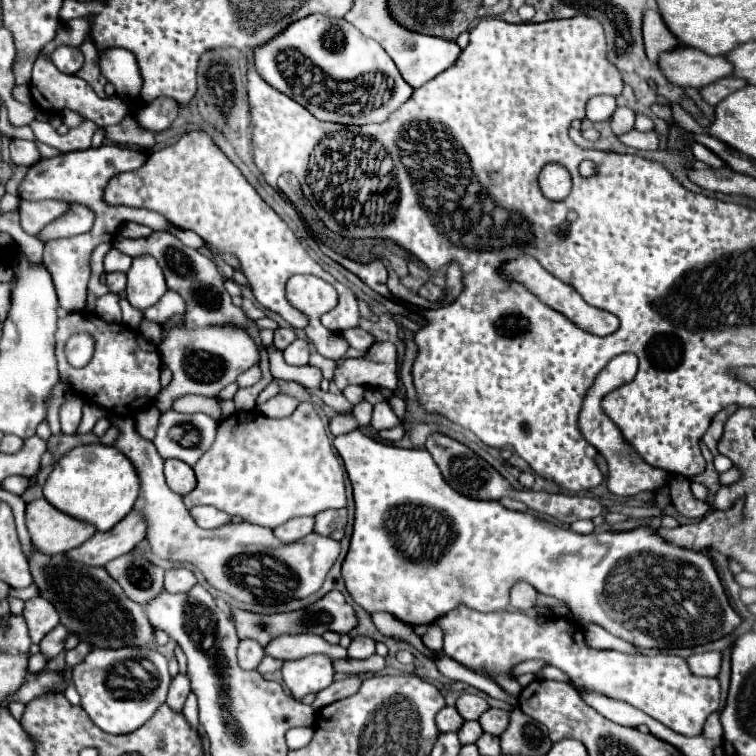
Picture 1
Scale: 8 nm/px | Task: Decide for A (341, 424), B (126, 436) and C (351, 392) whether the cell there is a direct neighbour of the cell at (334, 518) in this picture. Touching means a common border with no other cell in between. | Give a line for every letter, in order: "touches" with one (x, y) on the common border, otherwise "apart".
A: apart
B: touches (327, 536)
C: apart

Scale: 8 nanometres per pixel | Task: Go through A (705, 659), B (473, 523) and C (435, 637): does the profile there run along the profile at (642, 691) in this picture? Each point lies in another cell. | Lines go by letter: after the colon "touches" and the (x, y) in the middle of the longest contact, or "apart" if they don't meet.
A: touches (697, 675)
B: touches (471, 608)
C: touches (444, 633)

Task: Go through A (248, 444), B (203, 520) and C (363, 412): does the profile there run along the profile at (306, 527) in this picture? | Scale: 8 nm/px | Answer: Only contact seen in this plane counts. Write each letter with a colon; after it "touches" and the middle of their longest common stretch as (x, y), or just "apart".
A: touches (293, 518)
B: apart
C: apart

